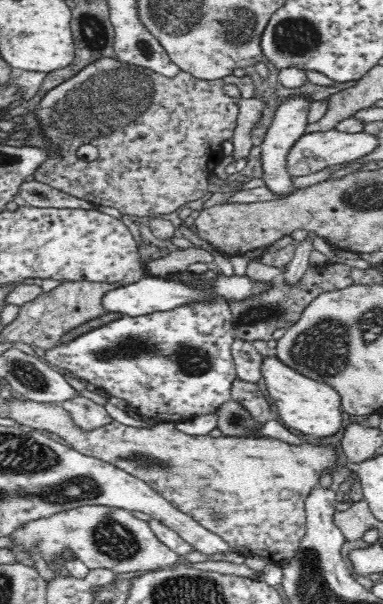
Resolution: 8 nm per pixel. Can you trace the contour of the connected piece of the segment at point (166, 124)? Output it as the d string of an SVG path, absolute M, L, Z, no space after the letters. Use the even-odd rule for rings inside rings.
M101 58L85 66L63 84L51 88L34 111L40 121L37 133L59 147L60 153L43 148L47 150L47 160L33 172L32 177L97 206L111 206L122 214L138 216L139 219L142 216L175 212L186 202L208 193L207 178L223 155L222 144L232 140L237 126L239 99L225 95L225 84L236 84L241 98L254 98L253 81L248 75L201 80L180 70L177 76L169 78L157 72L137 72L137 68L129 68L129 64L124 64L118 58ZM82 144L96 146L98 158L85 161L77 157L77 148L81 148Z

